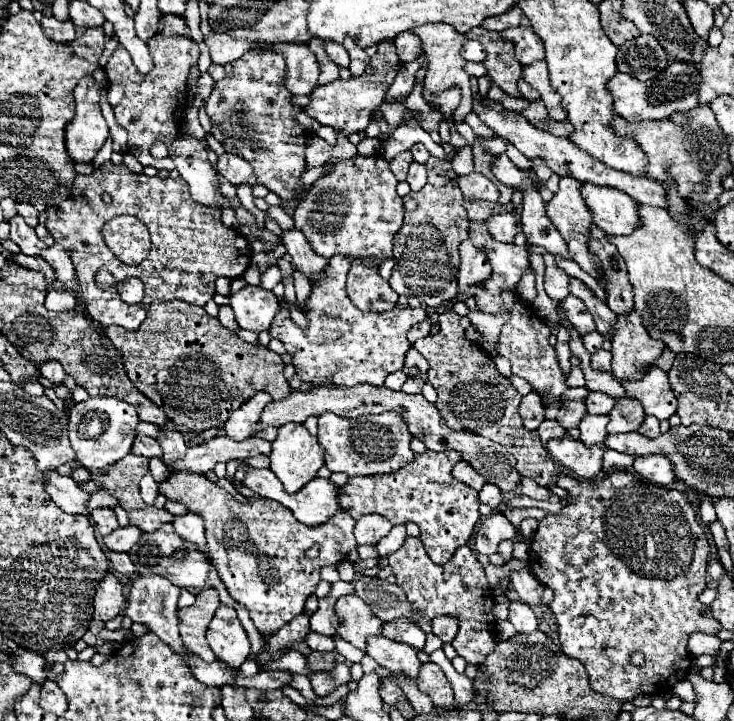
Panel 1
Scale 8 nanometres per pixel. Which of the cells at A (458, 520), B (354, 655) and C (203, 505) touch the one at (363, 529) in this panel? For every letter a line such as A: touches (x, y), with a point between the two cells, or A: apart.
A: touches (378, 515)
B: apart
C: touches (354, 534)

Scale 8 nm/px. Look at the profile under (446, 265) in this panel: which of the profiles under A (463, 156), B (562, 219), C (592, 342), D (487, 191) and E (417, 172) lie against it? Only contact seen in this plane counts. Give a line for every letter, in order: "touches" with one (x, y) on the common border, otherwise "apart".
A: touches (453, 168)
B: apart
C: apart
D: touches (460, 188)
E: touches (426, 179)

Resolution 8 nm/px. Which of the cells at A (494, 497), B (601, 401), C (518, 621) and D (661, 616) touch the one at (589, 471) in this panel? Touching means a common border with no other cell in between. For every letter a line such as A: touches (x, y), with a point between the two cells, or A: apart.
A: apart
B: apart
C: apart
D: touches (586, 478)

